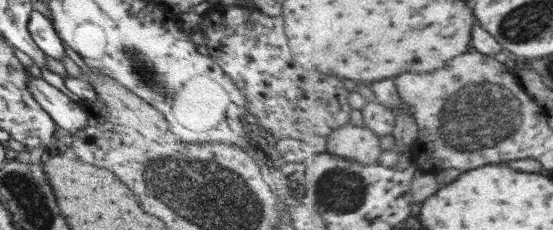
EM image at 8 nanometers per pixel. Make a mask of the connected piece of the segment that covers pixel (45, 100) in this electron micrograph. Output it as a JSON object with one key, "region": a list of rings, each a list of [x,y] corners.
{"region":[[[27,68],[25,72],[29,74],[29,92],[59,127],[65,131],[81,131],[87,127],[87,112],[79,103],[43,78],[32,75]]]}

